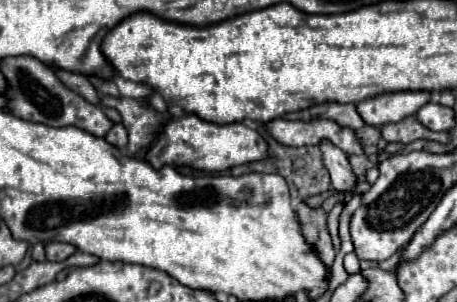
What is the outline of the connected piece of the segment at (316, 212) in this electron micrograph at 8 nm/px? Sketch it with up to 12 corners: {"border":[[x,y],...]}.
{"border":[[297,205],[301,231],[323,261],[327,279],[335,249],[323,209]]}

